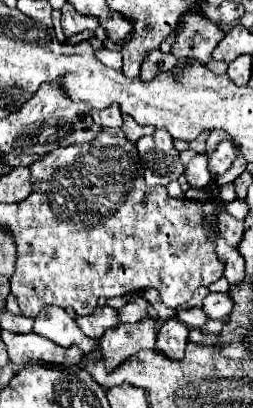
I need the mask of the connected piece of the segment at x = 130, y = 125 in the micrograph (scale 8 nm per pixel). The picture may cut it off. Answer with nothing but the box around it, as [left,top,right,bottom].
[122,114,156,142]

